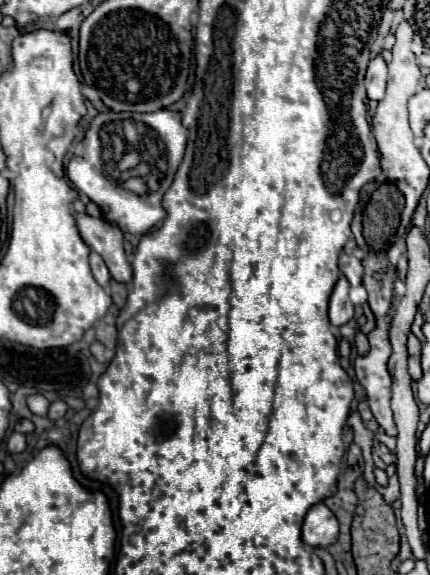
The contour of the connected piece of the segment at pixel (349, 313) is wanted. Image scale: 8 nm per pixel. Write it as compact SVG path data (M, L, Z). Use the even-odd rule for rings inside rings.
M339 277L329 301L329 321L331 325L341 327L351 319L353 319L353 303L349 299L349 283L345 281L345 277Z

